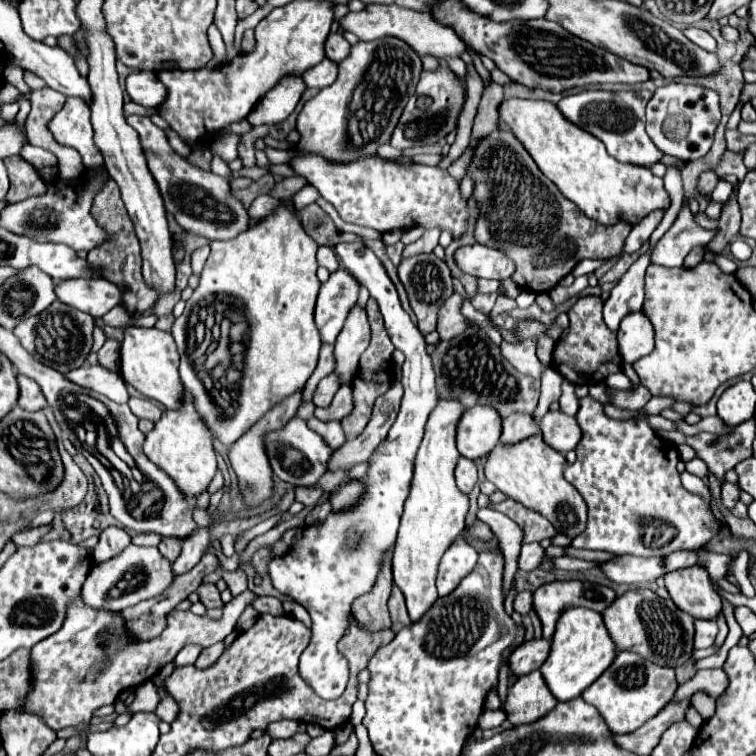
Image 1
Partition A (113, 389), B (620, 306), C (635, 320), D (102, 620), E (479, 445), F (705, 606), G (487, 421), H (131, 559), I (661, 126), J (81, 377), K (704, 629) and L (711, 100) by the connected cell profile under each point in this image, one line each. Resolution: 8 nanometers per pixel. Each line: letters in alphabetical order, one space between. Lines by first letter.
A J
B
C
D
E G
F
H
I L
K

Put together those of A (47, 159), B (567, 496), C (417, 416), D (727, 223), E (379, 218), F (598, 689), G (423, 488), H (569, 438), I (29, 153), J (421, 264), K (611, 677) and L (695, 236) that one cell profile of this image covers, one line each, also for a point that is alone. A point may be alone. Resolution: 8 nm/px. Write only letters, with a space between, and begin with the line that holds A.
A I
B
C
D
E
F K
G
H
J
L

